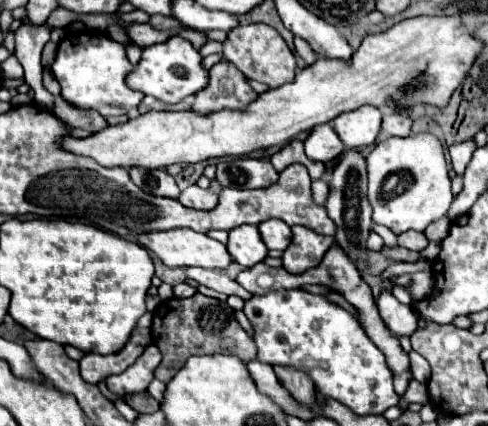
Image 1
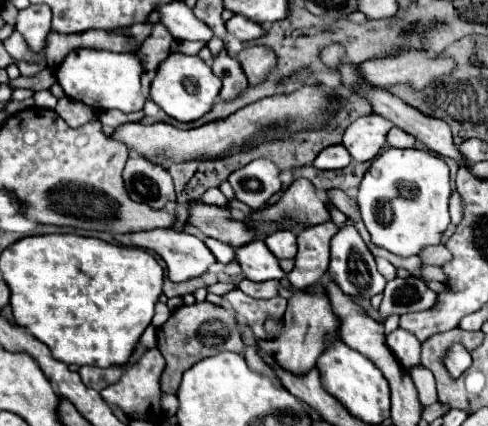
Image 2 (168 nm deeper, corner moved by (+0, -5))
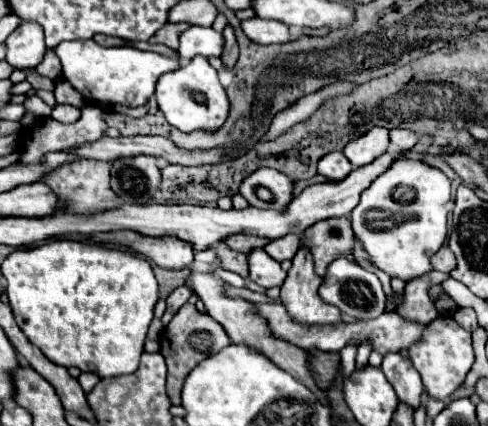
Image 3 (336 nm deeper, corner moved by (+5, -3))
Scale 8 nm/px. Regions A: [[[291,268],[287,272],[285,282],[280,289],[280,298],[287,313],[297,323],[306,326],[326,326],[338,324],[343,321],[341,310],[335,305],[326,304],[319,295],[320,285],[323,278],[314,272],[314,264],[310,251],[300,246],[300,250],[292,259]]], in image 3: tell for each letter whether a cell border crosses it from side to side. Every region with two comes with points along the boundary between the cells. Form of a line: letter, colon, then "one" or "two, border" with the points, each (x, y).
A: one

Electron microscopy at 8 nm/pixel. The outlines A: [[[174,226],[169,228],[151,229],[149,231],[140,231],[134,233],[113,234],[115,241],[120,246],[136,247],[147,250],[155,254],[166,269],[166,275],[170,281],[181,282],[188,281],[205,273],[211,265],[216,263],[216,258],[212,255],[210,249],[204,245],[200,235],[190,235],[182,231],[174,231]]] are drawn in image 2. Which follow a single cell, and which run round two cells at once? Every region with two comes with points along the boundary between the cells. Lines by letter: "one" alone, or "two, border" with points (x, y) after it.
A: one

